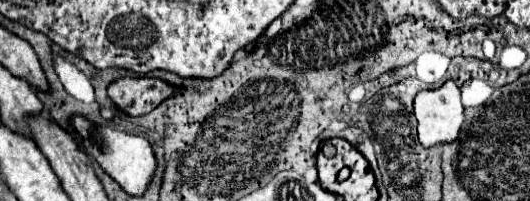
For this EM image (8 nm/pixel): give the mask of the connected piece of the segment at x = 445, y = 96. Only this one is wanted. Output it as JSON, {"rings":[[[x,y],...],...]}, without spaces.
{"rings":[[[453,81],[439,89],[421,91],[415,97],[415,117],[419,123],[419,141],[423,147],[453,143],[465,123],[461,91]]]}

